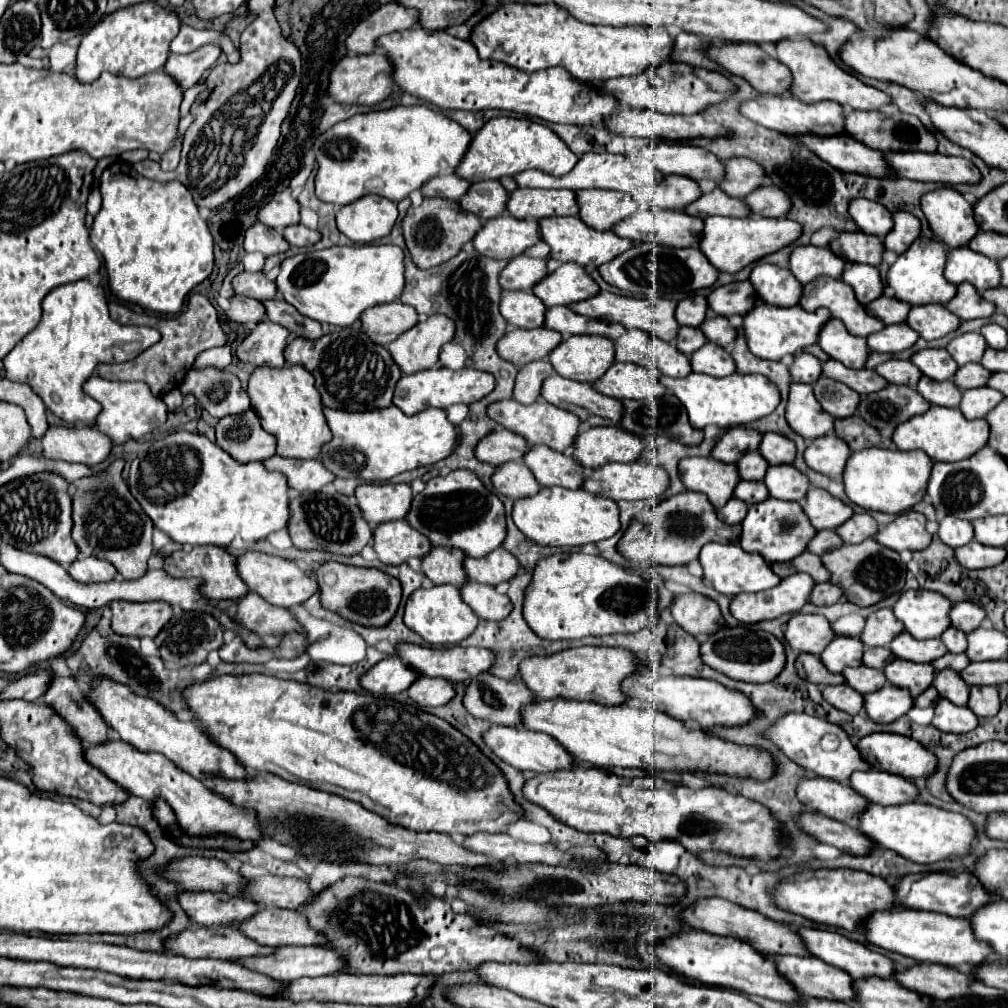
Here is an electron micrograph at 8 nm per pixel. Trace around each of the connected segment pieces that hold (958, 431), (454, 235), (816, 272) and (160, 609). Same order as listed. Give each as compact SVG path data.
M932 406L928 412L910 418L894 430L894 444L898 450L924 450L932 460L958 462L974 456L988 444L990 424L986 420L966 420L958 408Z
M424 198L424 202L418 208L410 208L404 222L404 238L406 246L412 254L412 260L420 268L434 268L450 258L454 258L466 242L472 240L472 236L480 230L484 220L476 214L470 214L458 206L458 202L444 200L444 198Z
M798 246L790 256L790 270L802 284L808 284L818 276L840 278L844 266L844 258L836 256L830 248Z
M112 602L112 630L122 636L156 638L160 628L172 618L172 606L166 602Z

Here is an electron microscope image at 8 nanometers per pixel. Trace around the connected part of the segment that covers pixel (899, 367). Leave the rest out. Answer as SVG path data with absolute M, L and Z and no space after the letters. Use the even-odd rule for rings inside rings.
M888 360L876 368L880 376L884 376L890 384L906 384L916 388L922 372L908 360Z

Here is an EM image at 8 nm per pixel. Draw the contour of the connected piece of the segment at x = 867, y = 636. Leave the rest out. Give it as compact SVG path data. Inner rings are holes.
M884 608L884 610L878 610L868 616L860 640L866 646L888 646L892 642L892 638L896 638L902 632L904 632L902 622L896 620L896 616L890 608Z

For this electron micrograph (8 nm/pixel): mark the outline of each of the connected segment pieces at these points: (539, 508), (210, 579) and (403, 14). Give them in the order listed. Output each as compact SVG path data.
M542 488L536 498L520 498L512 512L518 530L540 546L584 546L612 538L620 530L618 504L610 498L590 494L586 490Z
M196 546L190 552L184 552L184 550L174 552L170 558L166 558L164 570L168 570L176 578L202 578L204 594L208 594L208 598L212 598L212 600L240 600L250 592L250 588L240 578L236 562L238 562L238 558L228 554L224 548Z
M398 2L384 4L372 16L362 20L354 32L348 36L348 52L350 56L360 56L360 54L372 54L378 48L378 38L396 30L412 28L418 24L418 10L406 8Z

